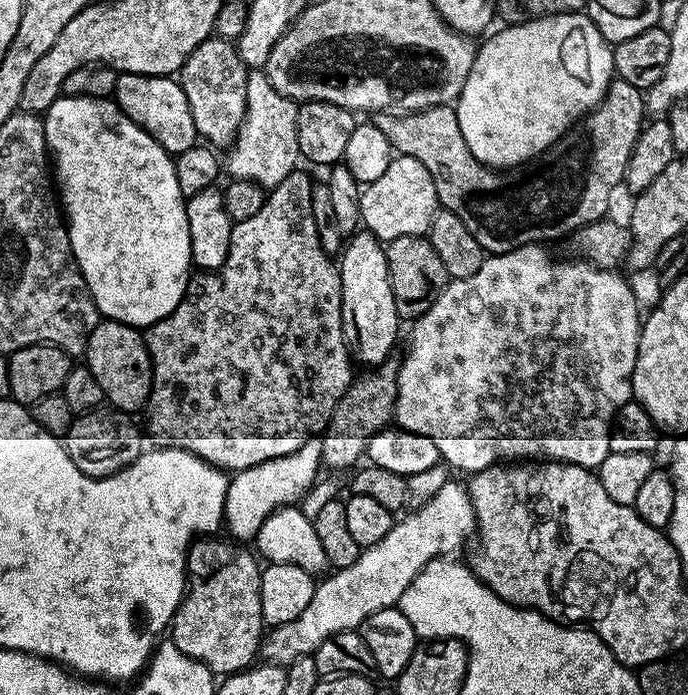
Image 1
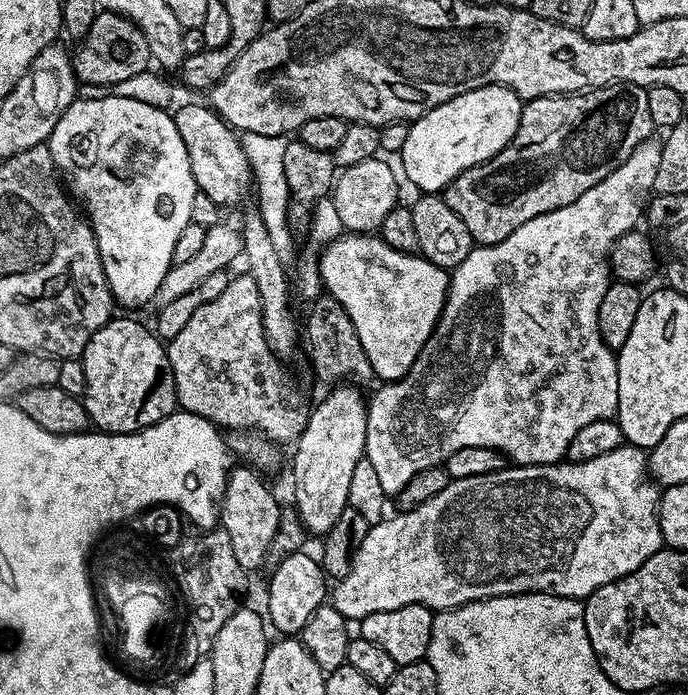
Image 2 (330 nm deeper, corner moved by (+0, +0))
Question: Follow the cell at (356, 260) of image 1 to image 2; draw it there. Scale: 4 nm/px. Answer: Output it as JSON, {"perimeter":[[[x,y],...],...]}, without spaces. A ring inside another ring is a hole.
{"perimeter":[[[345,382],[325,392],[328,393],[324,401],[309,411],[306,426],[291,449],[292,484],[296,487],[294,507],[304,527],[316,538],[329,532],[334,522],[338,522],[338,514],[348,507],[350,477],[354,475],[354,466],[365,459],[368,417],[366,396],[359,387]]]}

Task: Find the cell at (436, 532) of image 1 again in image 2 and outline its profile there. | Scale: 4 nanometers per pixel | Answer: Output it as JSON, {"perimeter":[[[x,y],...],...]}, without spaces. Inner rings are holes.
{"perimeter":[[[625,446],[618,450],[610,450],[602,458],[590,458],[590,462],[574,464],[561,462],[559,464],[526,464],[523,466],[505,466],[499,472],[491,472],[485,476],[452,480],[442,490],[442,494],[434,494],[430,502],[422,502],[409,512],[400,512],[396,516],[389,515],[378,524],[369,527],[366,538],[362,538],[362,546],[358,546],[358,554],[350,566],[350,574],[342,578],[331,589],[330,602],[349,622],[359,622],[370,614],[382,614],[382,610],[398,610],[398,606],[421,604],[433,610],[445,608],[460,608],[475,600],[489,600],[495,596],[517,596],[527,592],[545,592],[551,596],[569,596],[572,600],[580,600],[591,596],[594,590],[606,586],[615,580],[629,576],[646,558],[664,548],[662,530],[658,530],[658,514],[656,501],[658,488],[650,479],[648,458],[643,448]]]}

